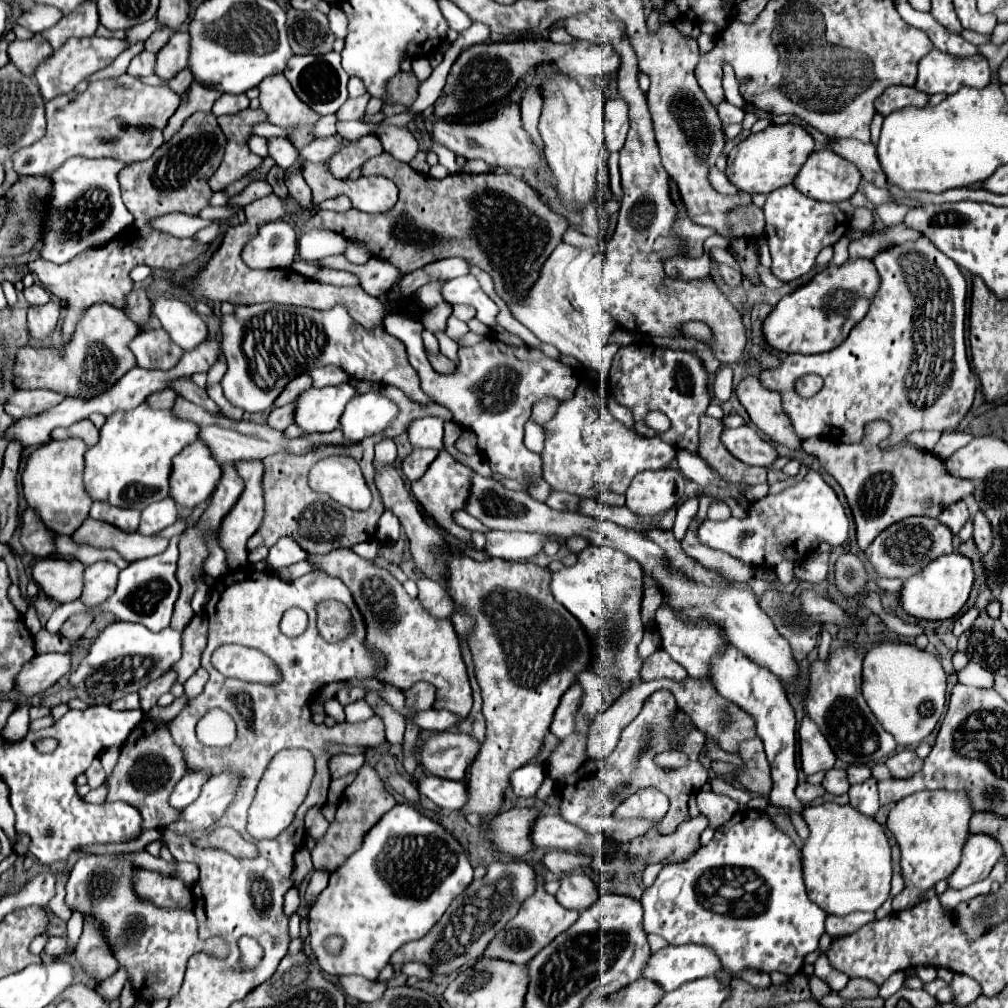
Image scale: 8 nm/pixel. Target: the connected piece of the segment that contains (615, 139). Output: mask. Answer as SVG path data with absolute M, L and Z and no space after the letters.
M623 99L605 101L605 141L609 151L621 151L629 131L627 103Z

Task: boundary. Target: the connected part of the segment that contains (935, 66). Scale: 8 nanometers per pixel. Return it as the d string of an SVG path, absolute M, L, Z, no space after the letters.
M931 51L919 61L917 83L919 91L927 95L955 93L961 87L985 87L989 83L989 65L983 55L979 59L951 59L941 51Z

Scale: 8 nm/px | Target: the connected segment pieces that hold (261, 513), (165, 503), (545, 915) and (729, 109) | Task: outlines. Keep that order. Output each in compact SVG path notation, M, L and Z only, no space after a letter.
M241 461L239 465L239 475L243 475L245 479L245 491L239 499L239 503L235 505L235 511L231 511L231 515L227 515L227 519L223 521L223 531L219 533L219 545L227 551L227 563L229 569L243 569L247 567L247 539L261 527L263 519L265 519L265 497L263 497L263 463L251 463L251 461Z
M163 499L159 503L151 503L151 507L143 509L141 513L141 523L139 523L139 533L143 535L155 535L163 531L165 527L173 525L177 521L177 503L173 499Z
M537 885L535 895L531 895L531 899L527 899L527 903L523 903L523 907L515 915L515 919L511 919L511 923L497 935L495 943L491 943L491 947L487 947L485 955L495 955L495 957L501 957L501 959L507 959L513 963L527 965L559 933L567 931L577 921L577 917L579 917L579 911L569 911L569 909L561 907L557 903L557 899L543 889L543 885Z
M723 101L717 105L717 111L719 111L719 117L723 119L723 123L741 123L743 117L745 117L745 111Z

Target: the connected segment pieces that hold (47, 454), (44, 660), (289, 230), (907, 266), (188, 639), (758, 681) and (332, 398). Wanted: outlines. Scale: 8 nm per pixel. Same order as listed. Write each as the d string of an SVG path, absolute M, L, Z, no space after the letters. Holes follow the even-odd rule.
M83 439L51 441L31 453L21 477L29 507L33 507L43 517L43 521L61 535L73 535L89 517L89 509L93 505L93 499L85 491L83 483L85 451L87 445Z
M45 653L35 655L27 667L19 673L15 689L19 689L25 697L39 695L55 685L65 673L71 671L71 653Z
M273 221L259 227L259 233L253 239L253 243L249 243L243 249L243 261L251 269L287 269L291 267L295 255L297 255L297 237L295 237L293 227L285 221Z
M925 235L881 251L873 257L873 263L881 275L881 287L871 301L869 313L853 327L845 343L829 353L785 355L779 371L765 371L759 375L761 383L781 393L783 409L801 441L823 437L837 443L861 443L865 437L865 425L881 419L891 425L891 435L879 443L881 449L887 449L903 443L913 431L957 429L959 421L973 405L977 377L969 367L965 347L967 281L961 269ZM807 373L821 375L825 385L811 399L795 399L795 381Z
M195 615L183 629L183 657L175 663L179 683L185 683L199 669L201 653L207 645L207 629L209 619L205 615Z
M729 645L721 655L713 659L713 681L725 699L731 699L735 705L739 705L747 715L753 717L757 737L765 745L767 759L771 763L771 775L773 775L773 789L771 789L771 805L785 811L787 815L803 815L805 805L795 797L797 787L797 763L795 763L795 711L787 699L785 687L781 685L775 675L771 675L767 669L759 667L757 663L751 663L743 653L739 653L733 645Z
M351 383L323 389L311 387L297 399L295 423L303 427L305 433L335 431L341 427L341 415L355 395L357 391Z

